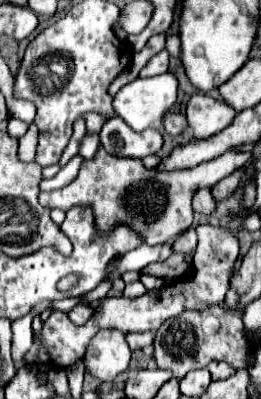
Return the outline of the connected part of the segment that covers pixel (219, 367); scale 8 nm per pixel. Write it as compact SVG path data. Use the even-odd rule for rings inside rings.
M211 362L207 370L211 372L213 380L223 380L223 378L229 378L235 374L235 368L229 368L229 364L225 364L225 362Z

